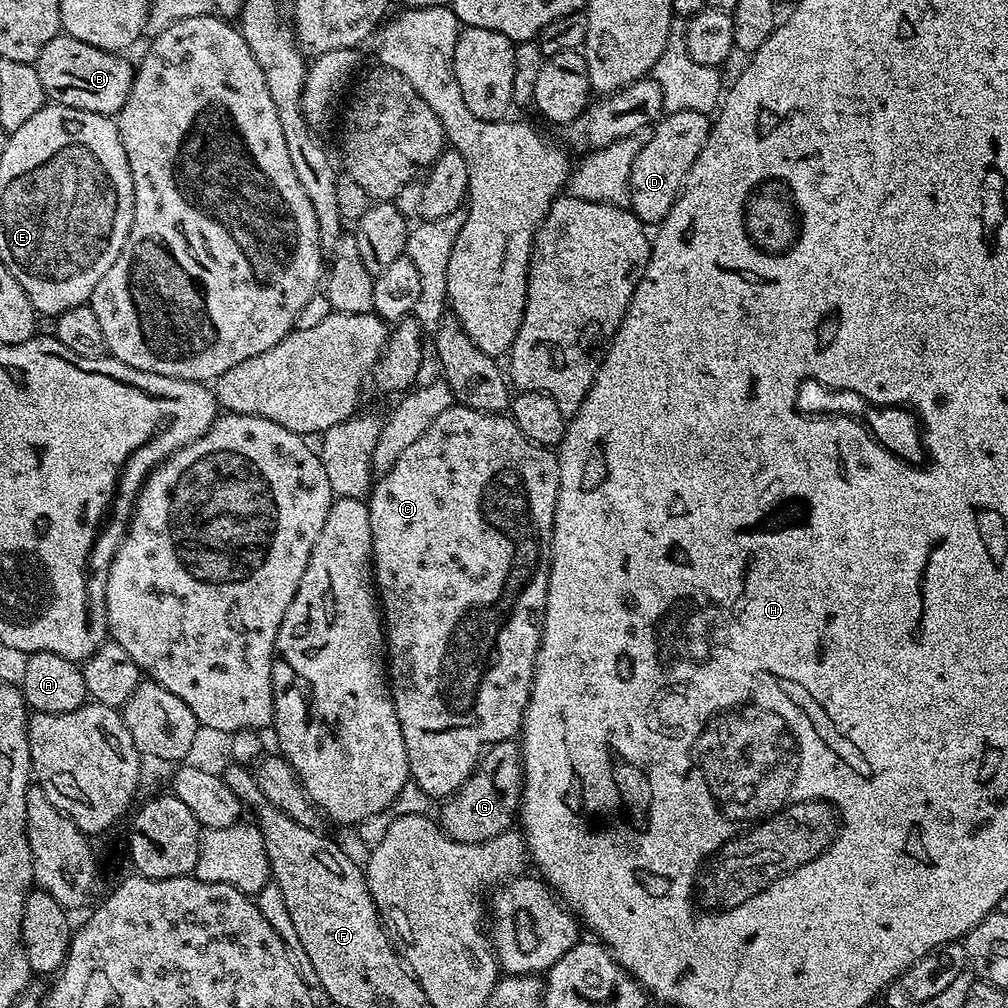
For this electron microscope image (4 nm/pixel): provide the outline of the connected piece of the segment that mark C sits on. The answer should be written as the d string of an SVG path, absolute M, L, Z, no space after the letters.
M453 403L452 407L442 410L438 418L434 418L434 423L426 429L426 434L422 438L417 438L409 448L398 457L398 462L385 476L379 477L370 489L370 495L366 503L370 514L370 534L372 535L372 567L374 569L374 583L378 593L378 603L382 609L382 623L386 637L386 671L388 683L392 689L392 701L394 710L398 714L398 726L402 726L402 742L406 742L406 758L408 759L408 775L428 797L447 798L453 792L464 785L476 771L486 749L503 740L513 739L519 733L524 723L524 711L528 705L528 699L532 693L532 679L536 668L536 655L540 649L540 629L544 626L544 611L546 610L546 594L548 593L548 583L550 582L550 566L552 565L552 531L554 530L554 510L558 502L558 456L551 448L543 448L540 444L535 444L518 426L512 421L511 415L493 414L490 412L479 412L473 408L467 408L464 404Z

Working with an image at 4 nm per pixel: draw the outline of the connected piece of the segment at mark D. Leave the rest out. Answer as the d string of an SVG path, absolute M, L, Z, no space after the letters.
M684 109L678 113L667 113L656 121L649 131L646 146L638 150L638 158L634 158L634 166L630 166L630 194L627 207L646 226L659 225L661 220L670 214L674 202L680 196L684 179L688 177L690 166L702 154L706 146L706 138L712 133L712 120L709 114L696 113Z

